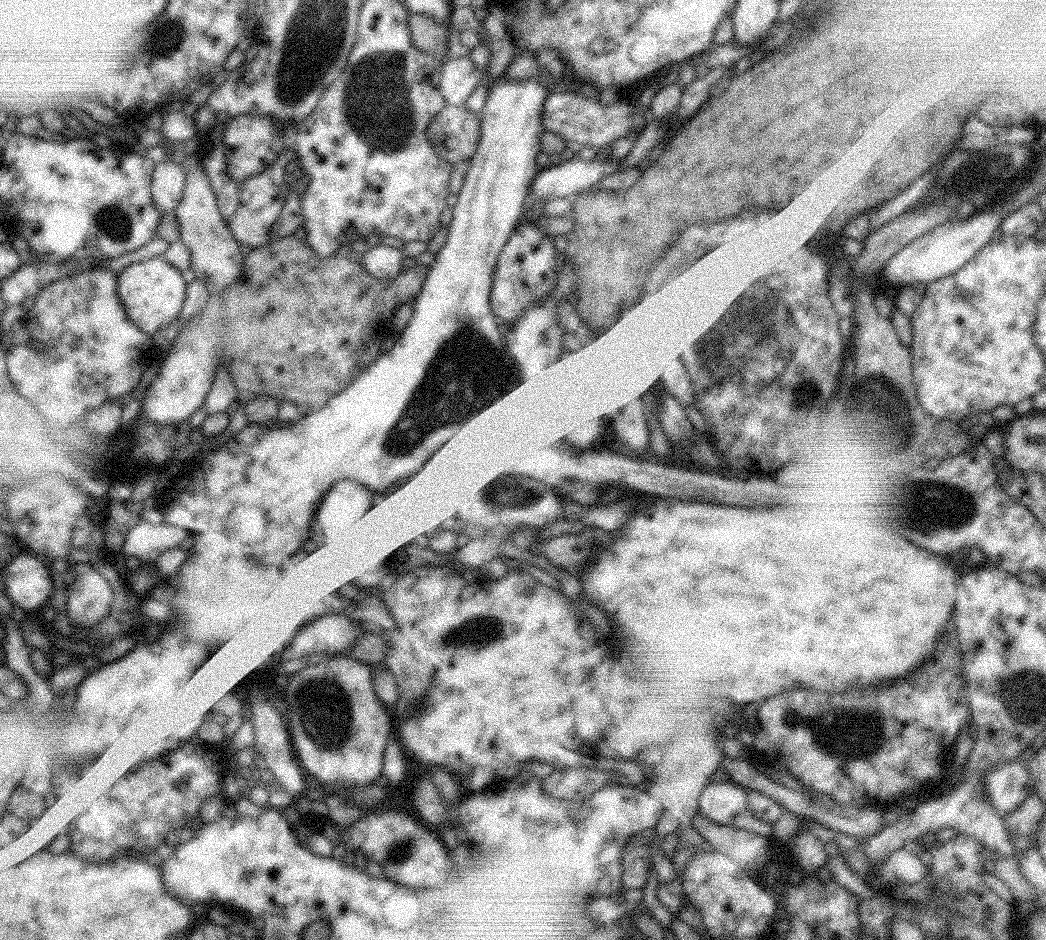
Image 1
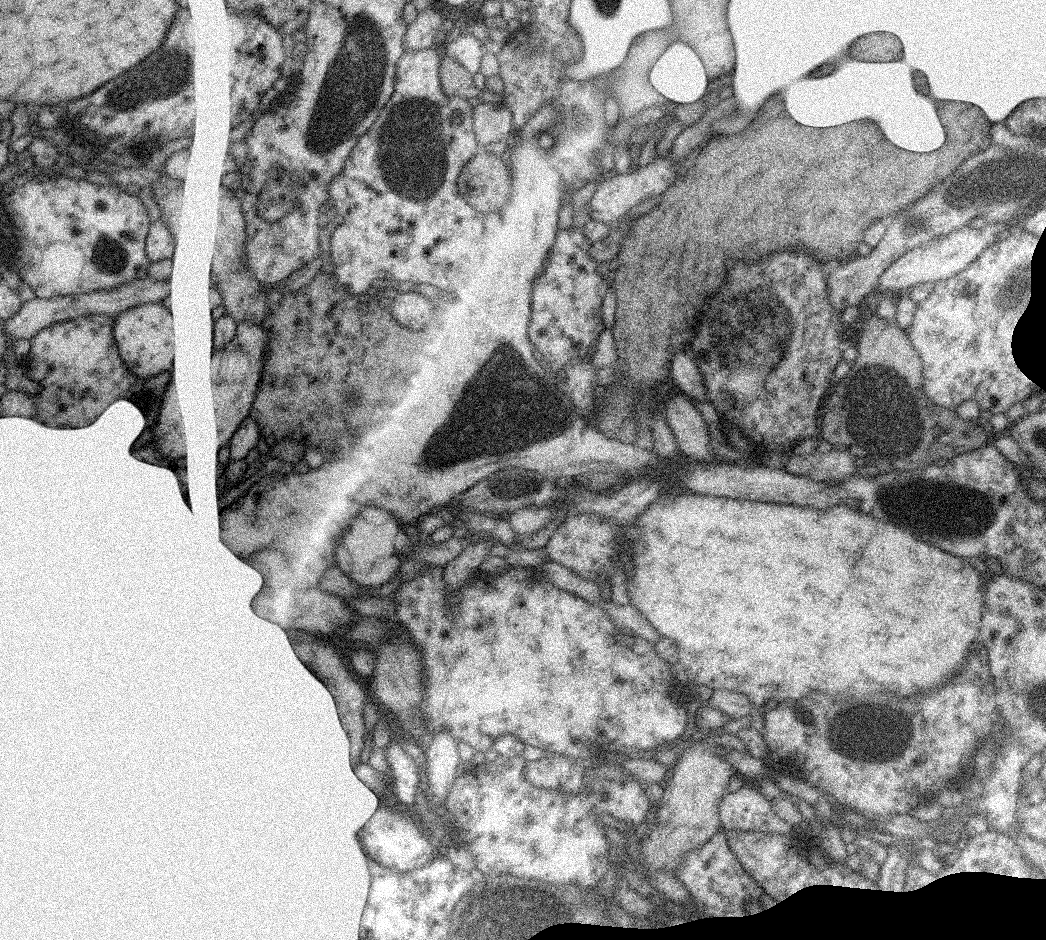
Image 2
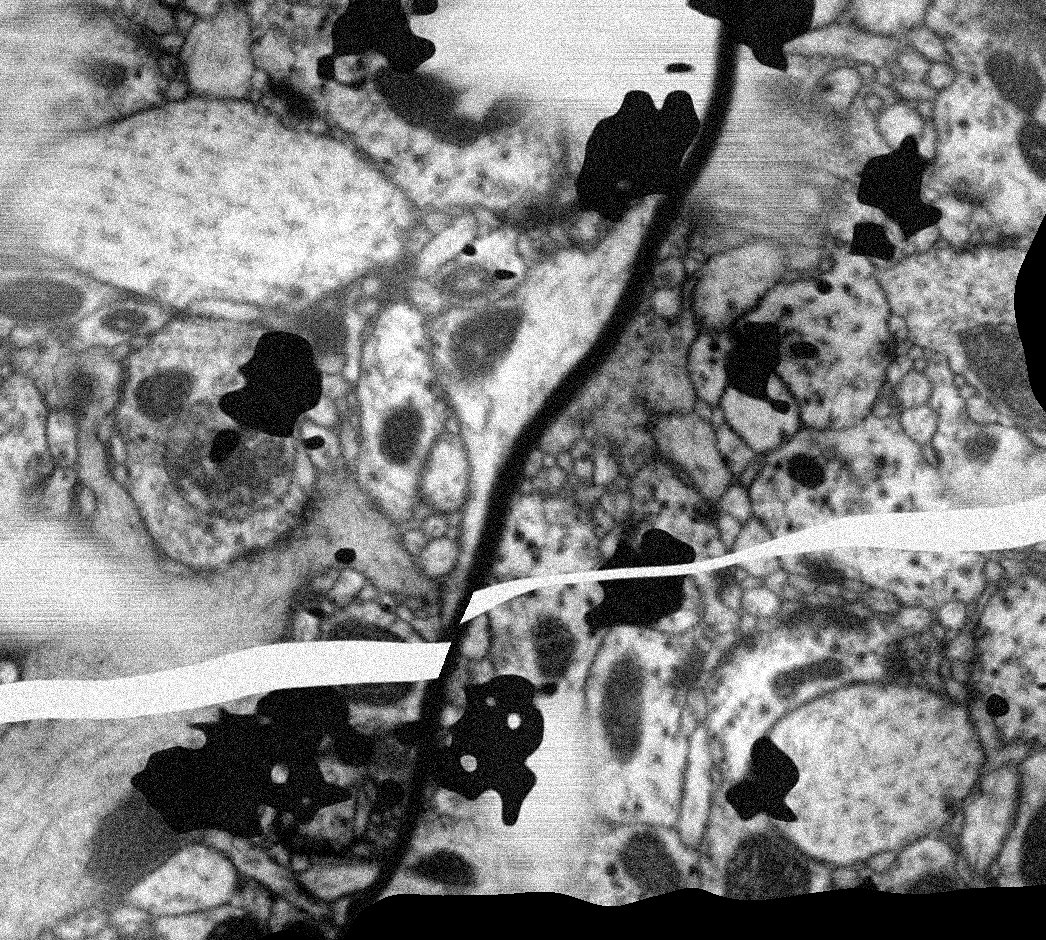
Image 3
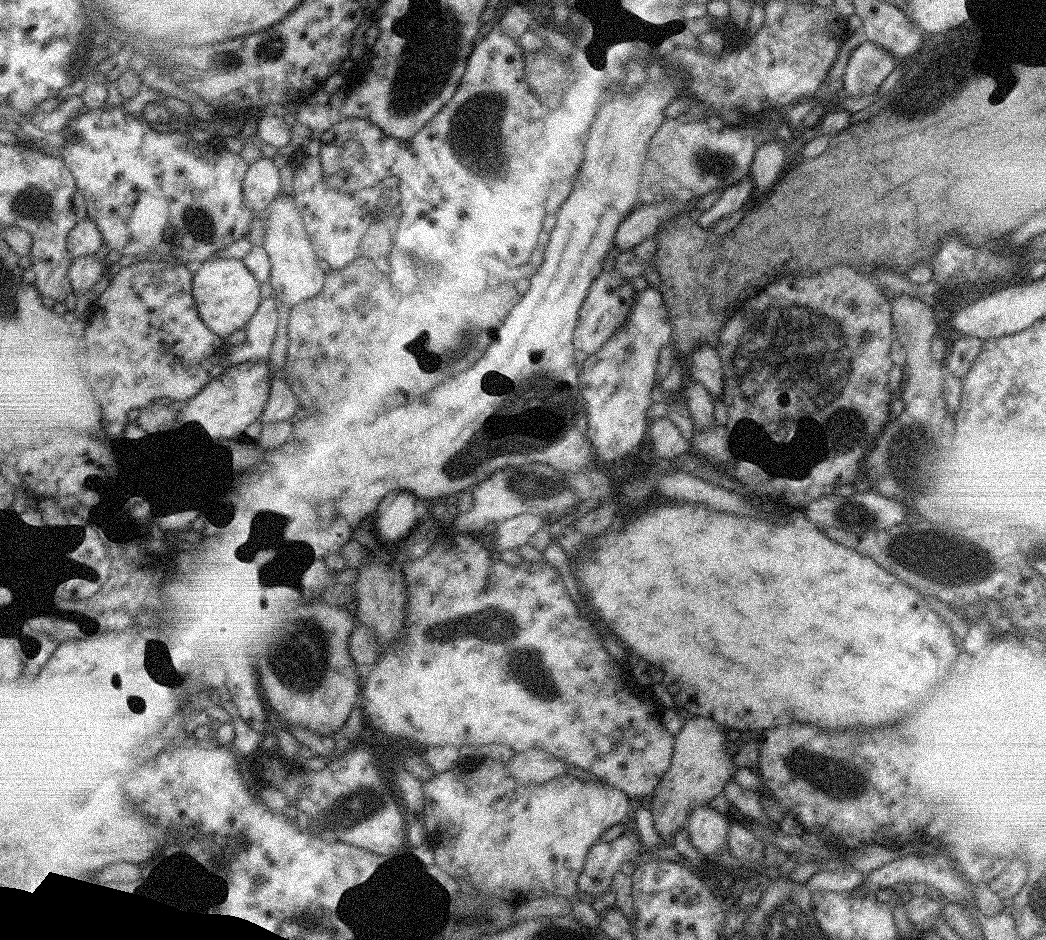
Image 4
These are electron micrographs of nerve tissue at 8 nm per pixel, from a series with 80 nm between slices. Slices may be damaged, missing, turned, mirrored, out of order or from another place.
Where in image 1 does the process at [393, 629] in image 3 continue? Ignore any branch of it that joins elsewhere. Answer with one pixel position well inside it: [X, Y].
[575, 118]

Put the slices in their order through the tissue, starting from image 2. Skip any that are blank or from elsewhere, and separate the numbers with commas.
2, 1, 4, 3

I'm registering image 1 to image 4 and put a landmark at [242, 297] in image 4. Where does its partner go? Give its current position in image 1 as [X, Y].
[166, 292]

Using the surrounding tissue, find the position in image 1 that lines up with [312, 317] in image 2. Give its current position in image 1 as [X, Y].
[286, 272]

